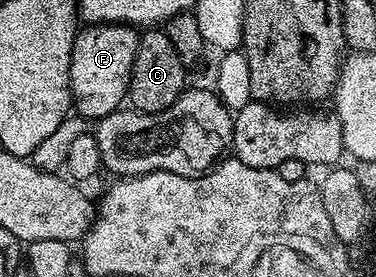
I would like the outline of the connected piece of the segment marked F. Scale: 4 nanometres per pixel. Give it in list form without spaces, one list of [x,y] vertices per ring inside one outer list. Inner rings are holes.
[[[93,24],[77,31],[70,66],[70,90],[72,108],[85,121],[101,120],[117,111],[123,105],[120,103],[125,103],[140,37],[141,33],[130,24]]]

